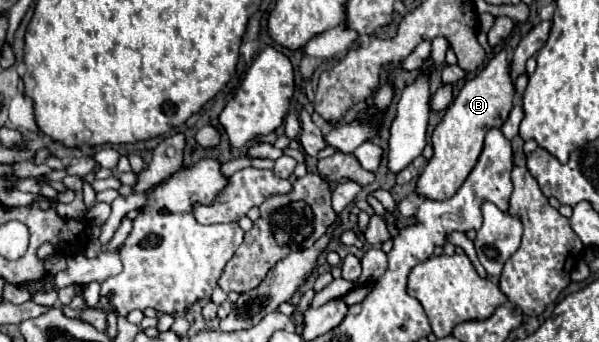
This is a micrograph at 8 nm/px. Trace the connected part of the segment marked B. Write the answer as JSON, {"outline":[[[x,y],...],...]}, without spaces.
{"outline":[[[500,50],[474,78],[464,82],[464,86],[460,88],[458,96],[448,106],[444,118],[434,128],[434,132],[432,132],[434,156],[428,160],[426,168],[418,176],[416,190],[414,190],[416,196],[428,198],[428,200],[448,200],[448,198],[452,198],[458,192],[458,188],[462,186],[462,182],[468,178],[470,170],[476,166],[476,160],[478,160],[478,156],[482,152],[482,144],[484,144],[486,132],[508,118],[508,114],[512,110],[512,104],[514,104],[514,84],[512,84],[512,78],[510,78],[510,60],[506,60],[506,52]]]}

